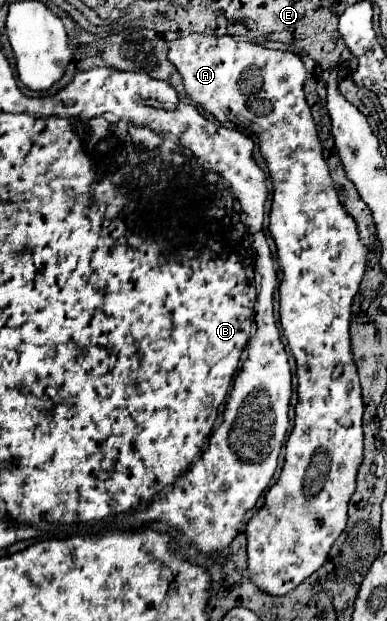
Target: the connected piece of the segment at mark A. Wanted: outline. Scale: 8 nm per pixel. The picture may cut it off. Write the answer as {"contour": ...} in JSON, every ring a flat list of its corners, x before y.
{"contour":[[188,34,182,36,178,40,170,42,170,50,168,50,168,60,176,66,176,70,180,72,182,80,184,80,184,90,190,102,194,102,202,112,212,114,216,120,220,122,234,122,242,128,246,128,250,134,254,134,258,138,258,148,262,158,266,160,270,178,272,178,272,210,270,210,270,234,276,242,278,248,278,268,280,268,280,326,284,330,284,336,288,340,288,346,296,358,296,376,298,376,298,404,296,404,296,418,294,418,294,428,288,436,286,442,286,462,284,468,280,472,280,478,276,480,276,484,268,490,266,498,264,498,264,506,250,518,248,526,246,526,246,536,248,536,248,574,252,578,252,582,256,582,256,586,260,586,260,590,264,590,266,594,272,596,286,596,290,590,294,590,300,582,304,582,310,574,314,574,328,558,328,552,332,548,332,544,336,542,336,538,342,534,344,526,346,526,346,512,348,512,348,500,356,490,356,474,358,468,362,464,362,452,364,452,364,438,362,438,362,396,360,396,360,384,358,384,358,374,344,374,342,372,342,364,352,364,352,352,350,352,350,334,348,334,348,326,350,326,350,308,352,308,352,300,358,292,362,274,364,274,364,266,366,266,366,256,368,256,368,248,362,244,360,236,358,236,358,226,354,222,354,218,346,212,346,208,342,206,338,192,334,190,330,172,328,172,328,164,322,156,322,144,314,126,314,120,310,116,310,106,306,102,304,96,304,78,306,78,306,68,300,60,298,54,294,52,282,52,282,50,268,50,260,44,242,40,238,36,212,36,212,34]]}

